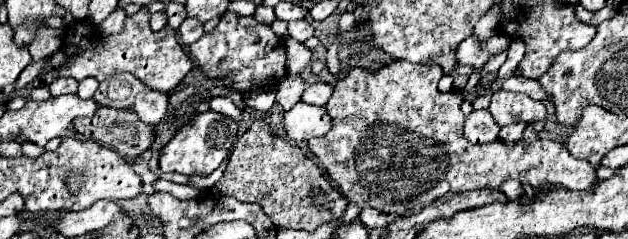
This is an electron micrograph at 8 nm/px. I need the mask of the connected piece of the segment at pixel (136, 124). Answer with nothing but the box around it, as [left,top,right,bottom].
[74,107,154,157]

